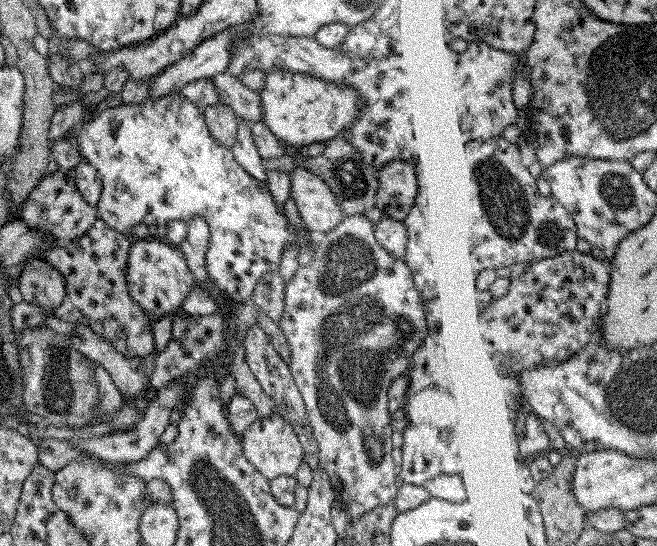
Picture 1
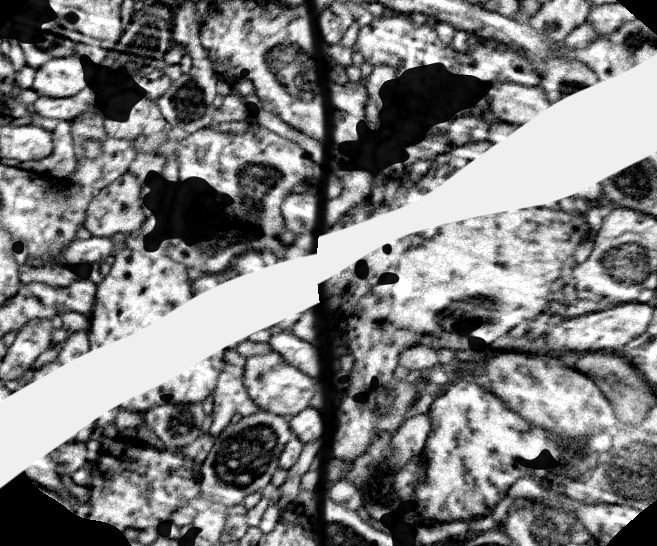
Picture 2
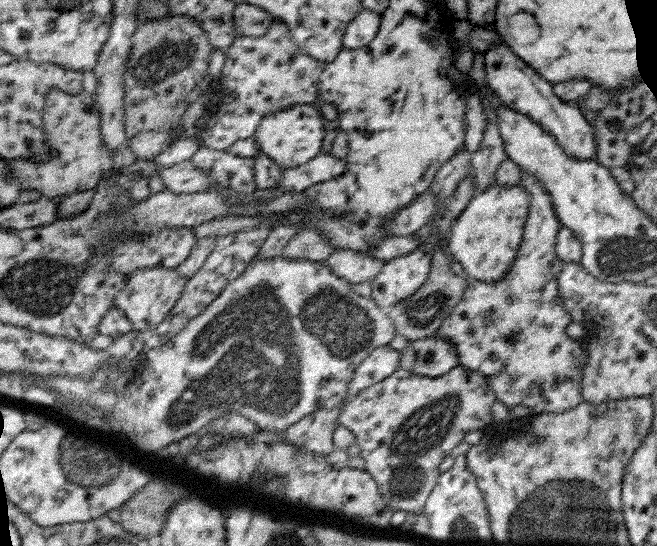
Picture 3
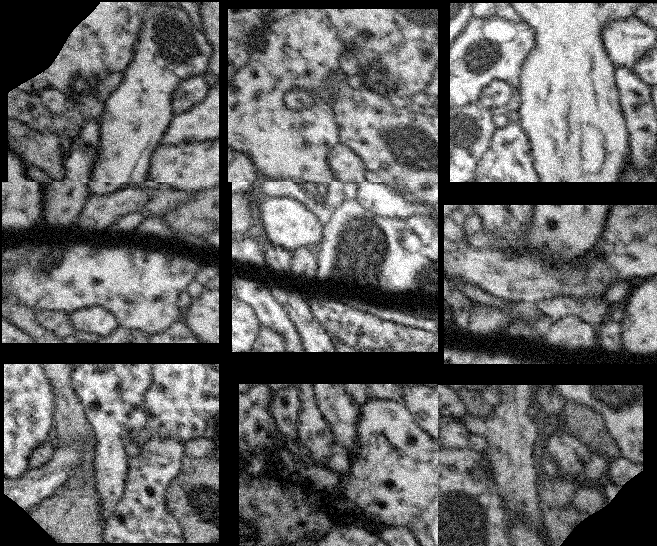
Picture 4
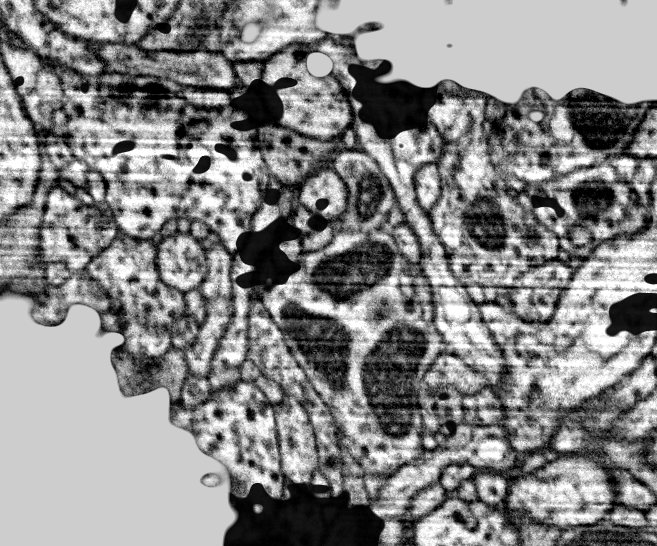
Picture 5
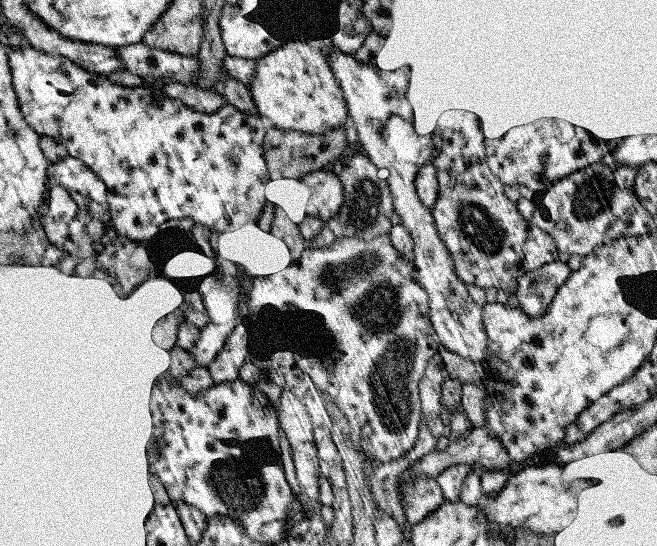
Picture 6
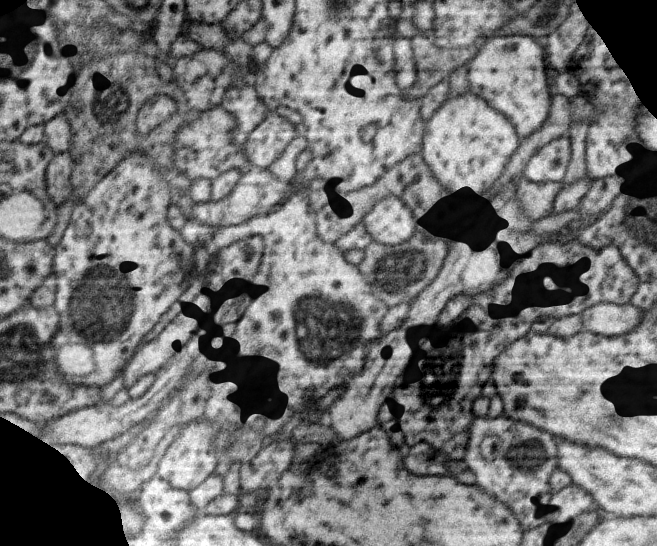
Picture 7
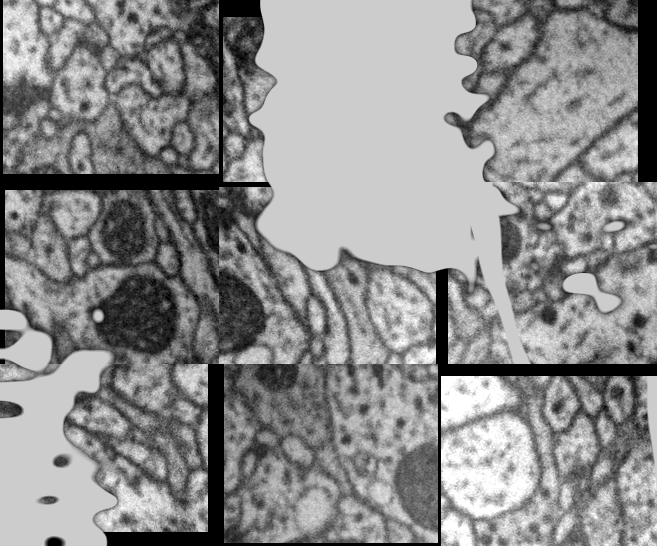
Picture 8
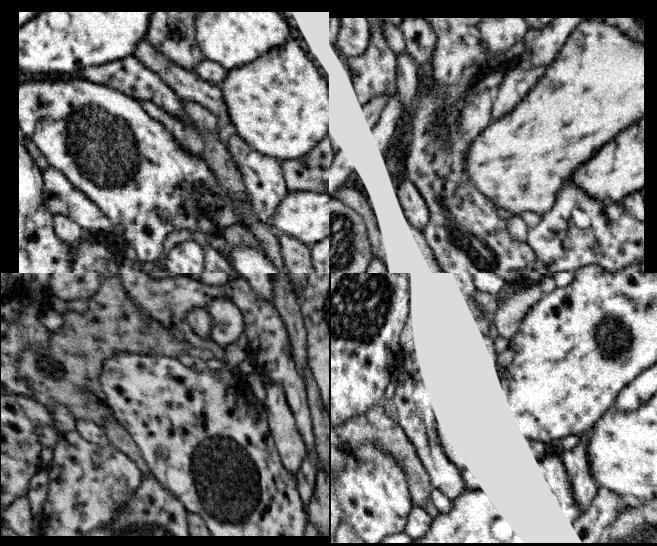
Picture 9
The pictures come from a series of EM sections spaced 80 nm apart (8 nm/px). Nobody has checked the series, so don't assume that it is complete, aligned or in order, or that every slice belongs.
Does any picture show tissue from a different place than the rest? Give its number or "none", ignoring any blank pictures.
2

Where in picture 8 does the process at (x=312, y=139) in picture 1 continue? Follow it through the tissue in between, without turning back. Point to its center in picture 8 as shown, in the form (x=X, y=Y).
(x=487, y=467)

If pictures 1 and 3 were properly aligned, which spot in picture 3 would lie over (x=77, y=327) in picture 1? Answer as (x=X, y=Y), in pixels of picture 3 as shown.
(x=217, y=65)

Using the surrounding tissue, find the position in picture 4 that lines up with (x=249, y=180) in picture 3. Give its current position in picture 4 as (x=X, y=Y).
(x=287, y=347)

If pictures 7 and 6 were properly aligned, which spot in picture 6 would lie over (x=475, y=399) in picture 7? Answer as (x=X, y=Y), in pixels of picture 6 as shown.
(x=512, y=213)

